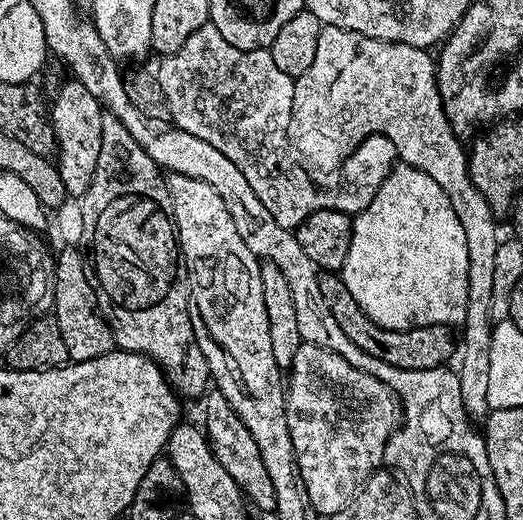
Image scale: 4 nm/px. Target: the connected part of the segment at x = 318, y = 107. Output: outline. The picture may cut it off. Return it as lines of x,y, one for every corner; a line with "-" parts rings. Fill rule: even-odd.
325,25
318,37
311,67
293,82
293,102
297,104
297,110
293,112
293,145
297,145
297,153
301,153
301,161
305,161
305,169
309,169
309,173
313,173
317,181
325,181
325,185
330,185
331,179
336,178
339,162
349,153
349,148
364,137
365,133
370,133
370,130
380,130
383,135
393,137
398,158
404,164
431,175
431,179
435,179
435,183
443,187
447,199
451,199
451,207
455,207
455,215
459,215
459,224
467,239
467,307
463,322
465,346
460,346
461,369
456,370
459,395
463,395
463,407
470,421
484,422
491,412
487,403
487,386
491,371
489,348
493,342
495,323
490,319
489,311
495,251
499,244
498,218
491,211
487,199
483,199
483,195
475,187
469,174
466,148
461,147
462,138
453,132
443,111
441,96
437,90
437,67
430,50
359,35
343,27

